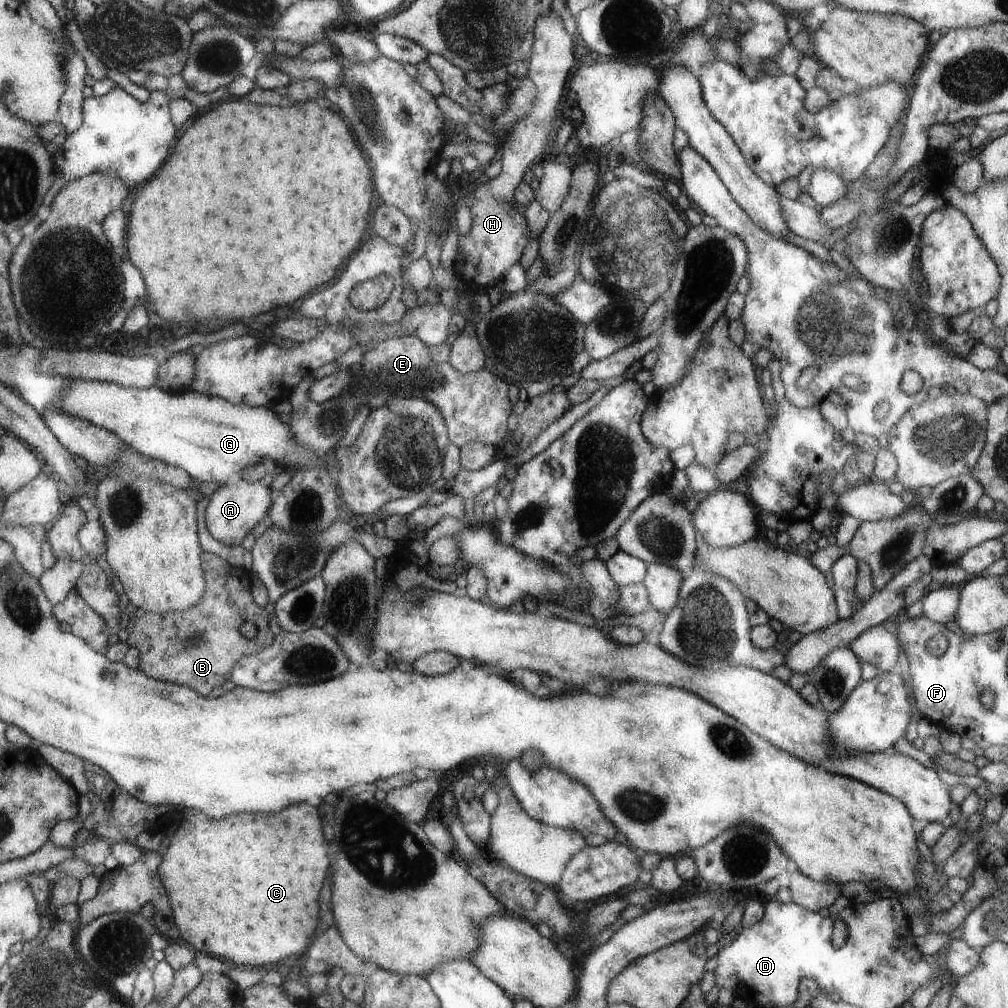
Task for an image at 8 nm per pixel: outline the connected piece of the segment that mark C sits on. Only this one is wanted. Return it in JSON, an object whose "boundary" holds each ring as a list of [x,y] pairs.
{"boundary":[[[301,802],[297,806],[289,806],[277,814],[235,814],[223,820],[211,820],[205,814],[191,814],[183,826],[179,828],[179,832],[173,836],[169,850],[165,852],[163,864],[159,868],[163,886],[169,894],[171,906],[173,906],[173,920],[177,922],[179,930],[183,932],[183,938],[197,950],[197,952],[207,952],[225,960],[231,960],[235,964],[243,964],[243,966],[269,966],[275,964],[279,960],[285,960],[287,956],[293,954],[303,954],[309,944],[311,938],[317,930],[319,924],[319,894],[321,888],[327,880],[327,870],[331,864],[331,856],[329,856],[329,844],[323,838],[323,830],[321,830],[321,816],[319,810],[307,802]]]}

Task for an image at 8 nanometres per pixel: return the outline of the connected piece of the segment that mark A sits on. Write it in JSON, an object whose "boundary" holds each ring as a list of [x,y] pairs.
{"boundary":[[[241,478],[235,484],[219,486],[209,498],[204,516],[211,536],[227,546],[241,546],[245,538],[252,534],[255,526],[264,519],[268,519],[267,514],[269,514],[275,495],[267,484],[263,484],[263,480],[251,482]]]}

